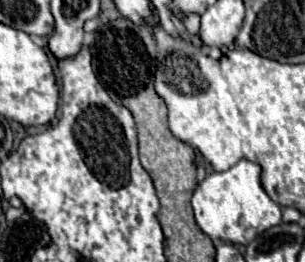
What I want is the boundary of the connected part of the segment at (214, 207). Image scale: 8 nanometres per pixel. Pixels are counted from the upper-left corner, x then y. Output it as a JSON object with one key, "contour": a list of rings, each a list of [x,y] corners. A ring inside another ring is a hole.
{"contour":[[[242,159],[226,171],[212,171],[202,183],[198,183],[192,195],[192,209],[198,227],[210,239],[222,239],[234,245],[246,246],[257,237],[257,233],[262,233],[282,221],[280,205],[268,197],[262,187],[260,175],[262,167],[258,163]]]}

